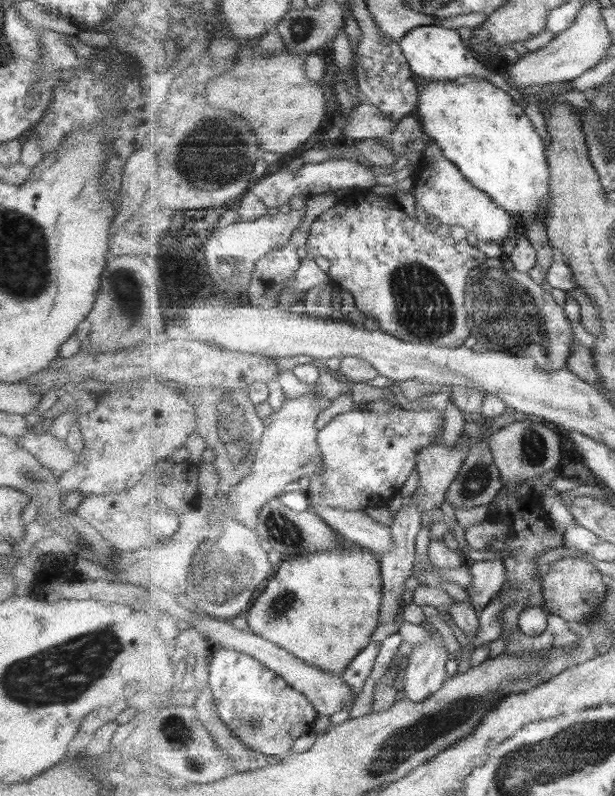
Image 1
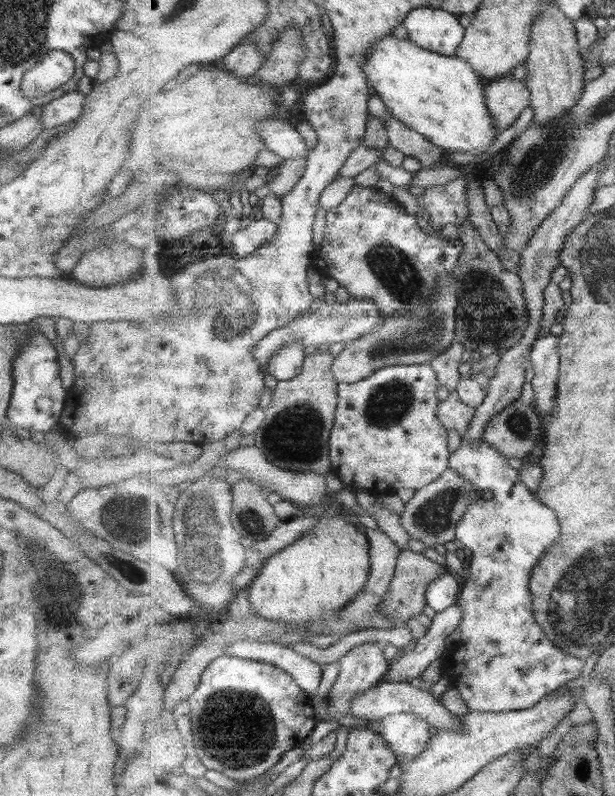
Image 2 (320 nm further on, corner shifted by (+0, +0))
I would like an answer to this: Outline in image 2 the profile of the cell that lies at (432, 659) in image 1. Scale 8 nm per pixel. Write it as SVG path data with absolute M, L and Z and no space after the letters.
M403 712L383 719L382 736L394 750L399 764L415 760L427 750L432 726L413 712Z

